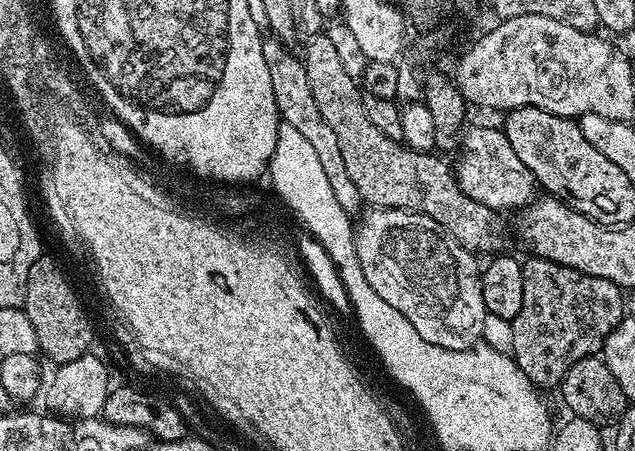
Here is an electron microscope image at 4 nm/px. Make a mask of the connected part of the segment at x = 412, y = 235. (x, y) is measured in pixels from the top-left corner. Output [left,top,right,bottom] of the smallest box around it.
[354,206,486,352]

